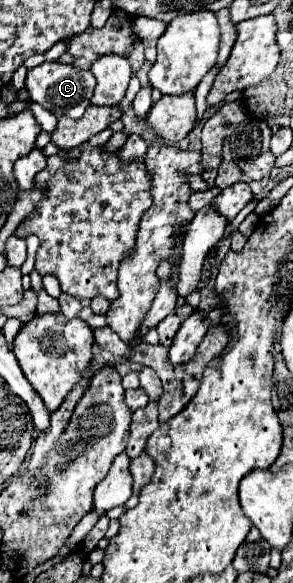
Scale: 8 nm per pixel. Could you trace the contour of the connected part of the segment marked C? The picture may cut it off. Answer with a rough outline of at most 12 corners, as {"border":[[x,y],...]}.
{"border":[[61,62],[29,70],[31,100],[57,118],[91,104],[91,70]]}

